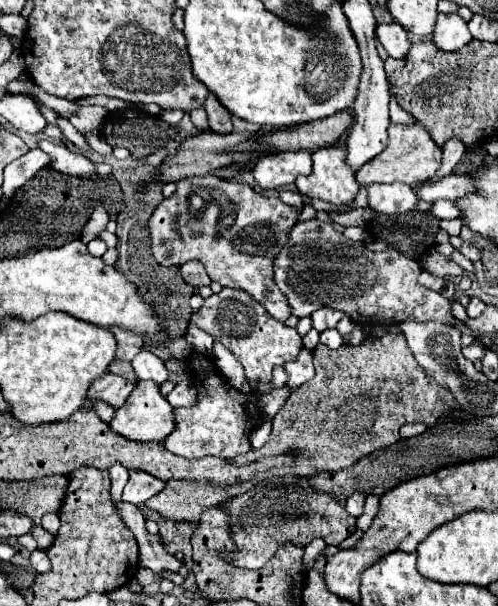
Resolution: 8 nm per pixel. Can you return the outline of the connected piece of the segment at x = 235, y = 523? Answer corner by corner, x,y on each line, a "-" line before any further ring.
282,477
278,481
262,481
254,487
250,487
244,495
236,495
230,497
226,501
226,509
230,513
228,525
230,525
230,533
234,539
234,553
220,553
220,557
226,563
234,563
236,567
242,569
260,569
274,553
280,545
286,543
294,543
298,547
306,547
312,539
322,537
328,545
340,545
340,541
344,541
346,537
350,537
356,531
356,519
352,515
348,515
348,511
344,511
344,507
338,503
338,499
334,499
334,495
330,493
320,493
314,491
308,479
300,479
300,477
290,477
288,481

